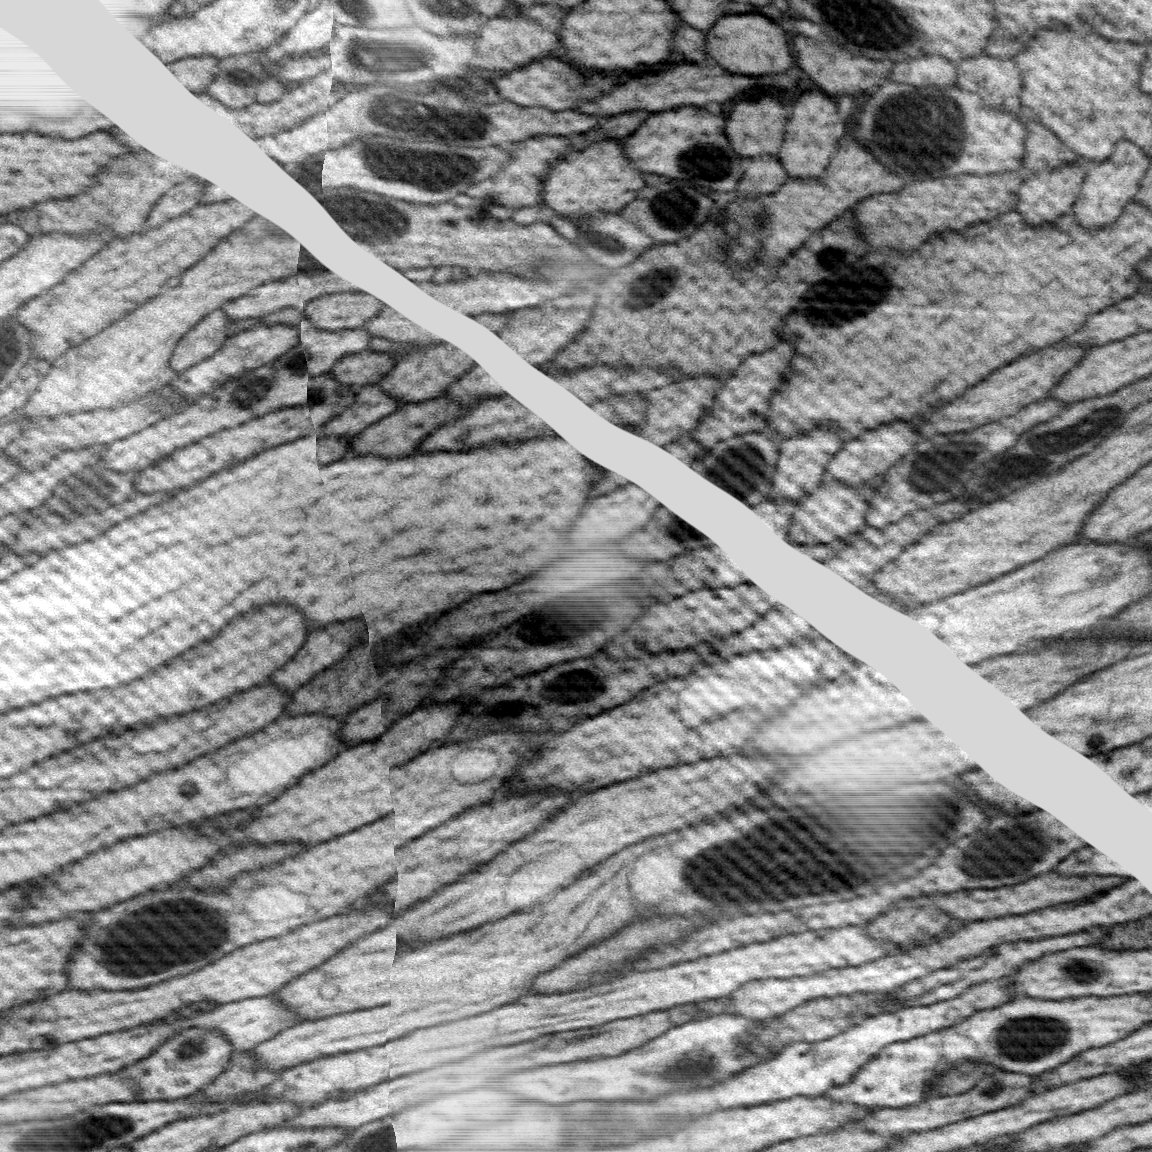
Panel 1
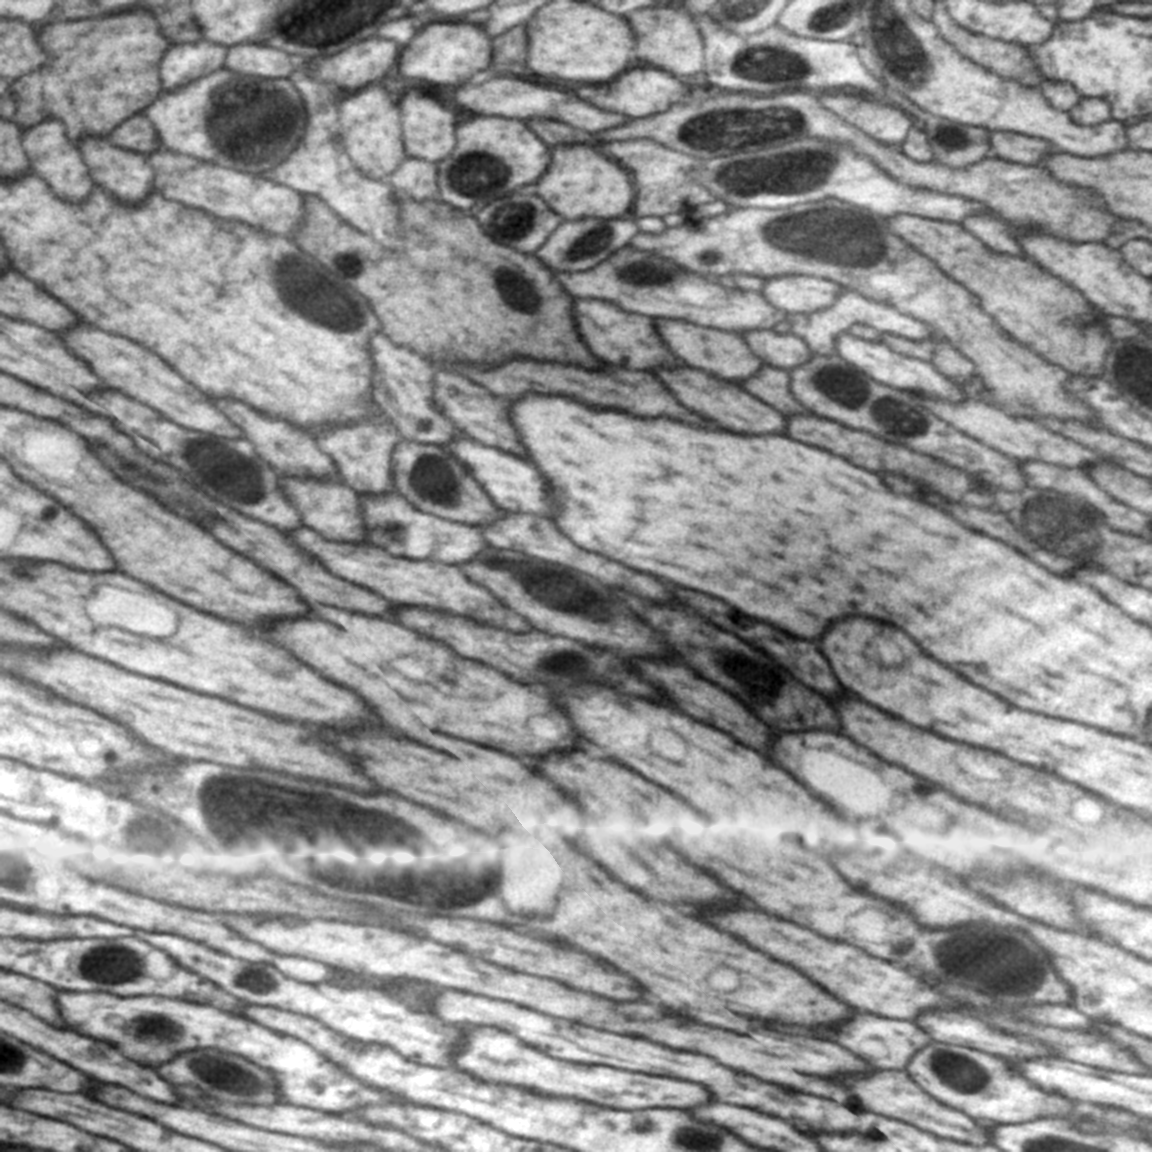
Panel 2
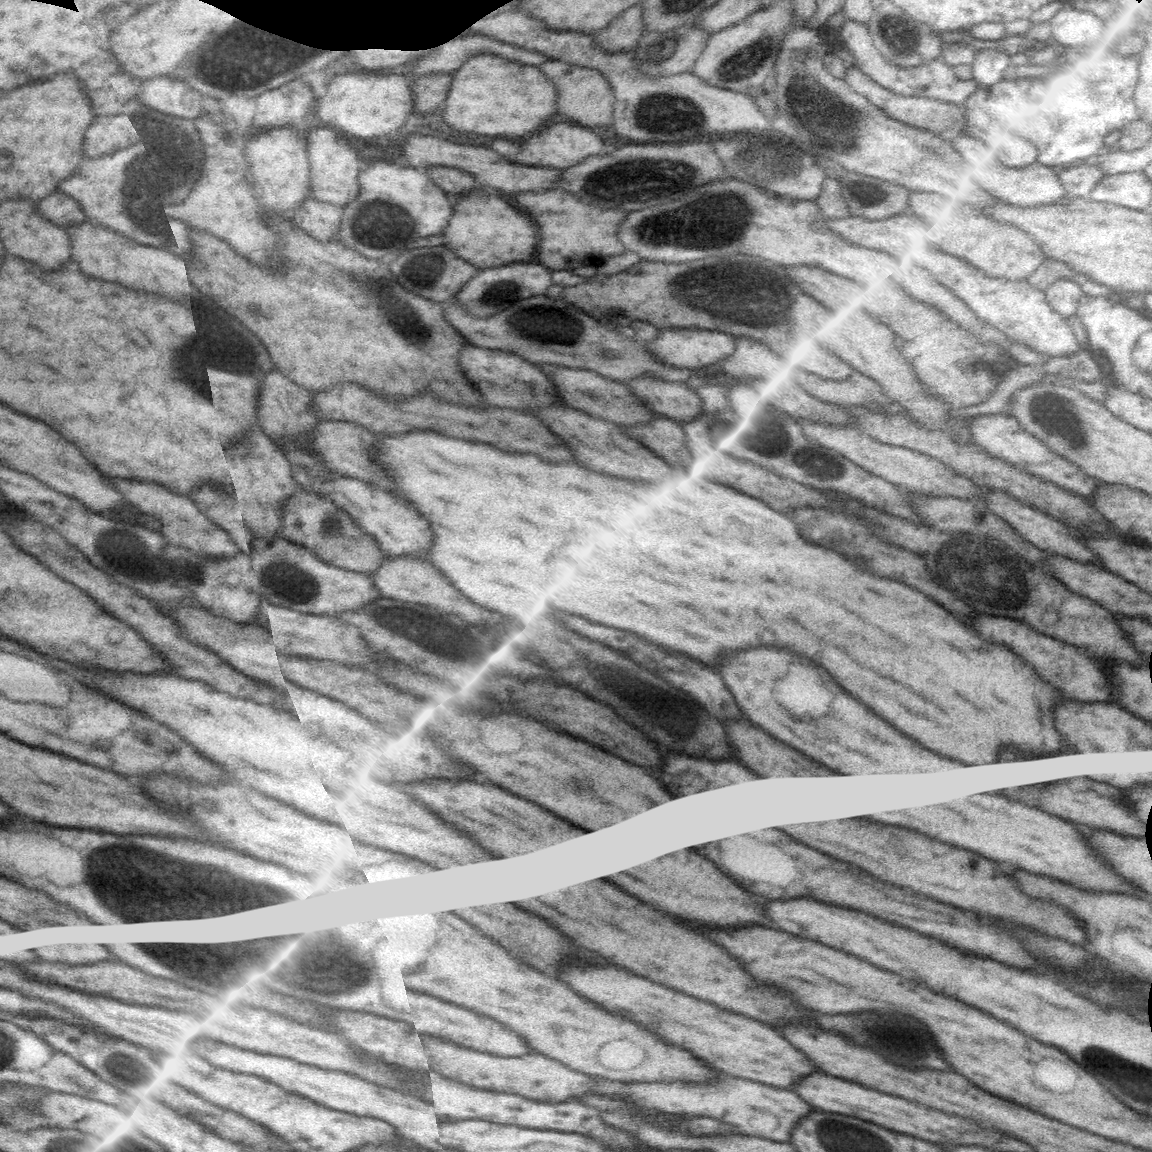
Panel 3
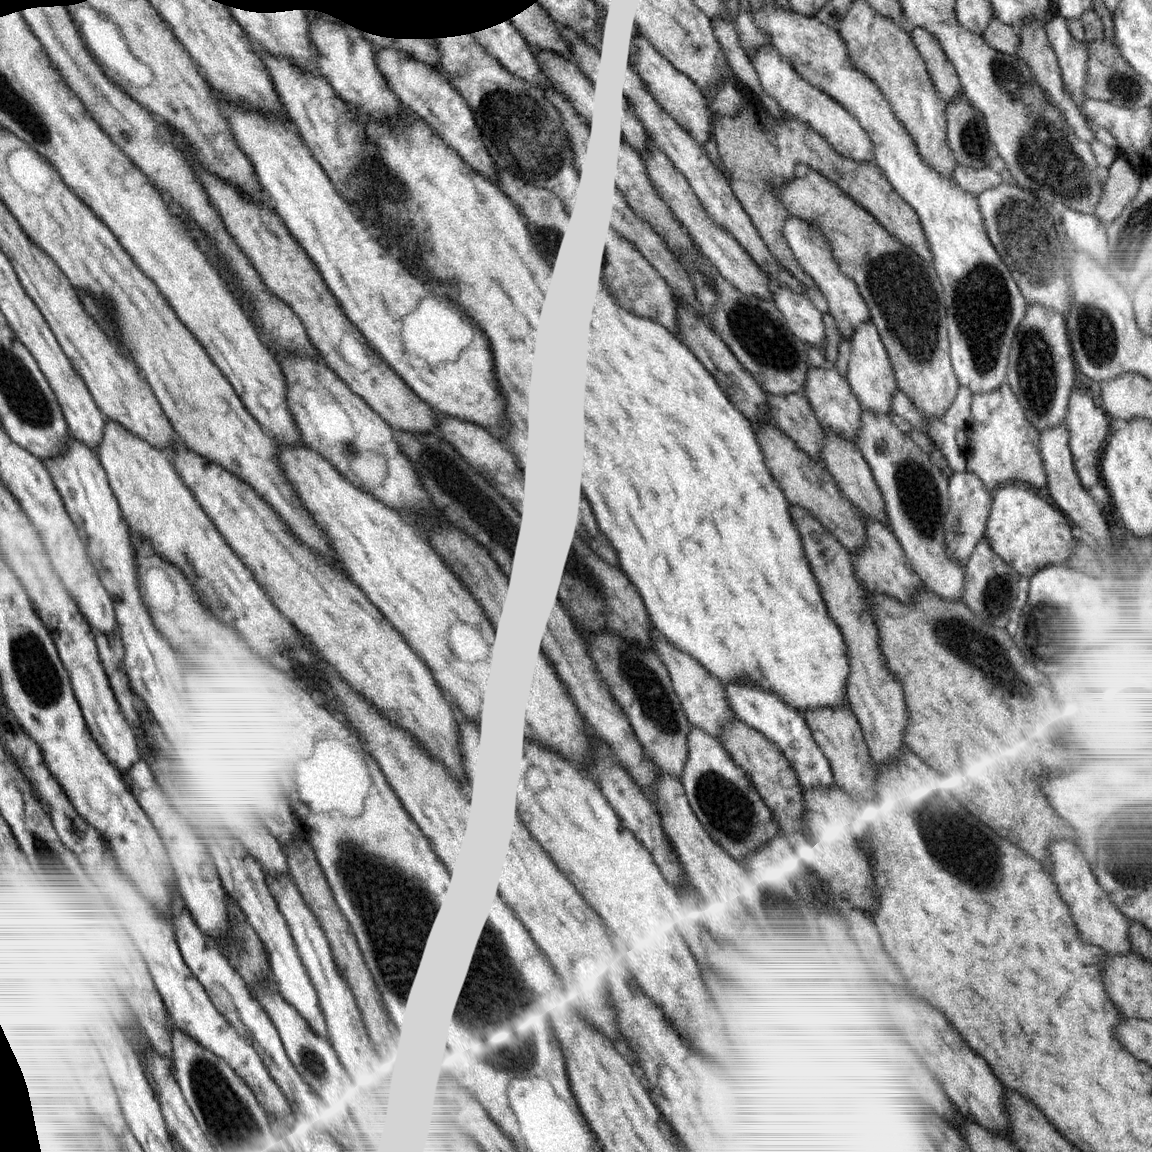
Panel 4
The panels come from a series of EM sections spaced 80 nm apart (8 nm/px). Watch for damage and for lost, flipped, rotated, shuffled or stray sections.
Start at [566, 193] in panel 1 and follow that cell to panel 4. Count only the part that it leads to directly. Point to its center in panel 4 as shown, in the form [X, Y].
[1030, 535]

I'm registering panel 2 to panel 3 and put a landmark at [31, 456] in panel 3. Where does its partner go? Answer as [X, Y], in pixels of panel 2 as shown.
[114, 369]

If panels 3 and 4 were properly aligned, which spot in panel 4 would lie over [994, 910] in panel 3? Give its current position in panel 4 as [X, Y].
[207, 193]

